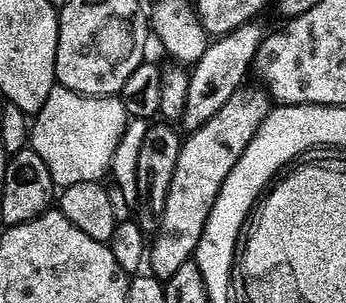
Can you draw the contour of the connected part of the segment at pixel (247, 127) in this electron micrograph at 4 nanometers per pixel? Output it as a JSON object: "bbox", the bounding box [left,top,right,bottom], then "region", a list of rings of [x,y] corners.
{"bbox":[148,84,272,279],"region":[[[243,84],[232,92],[224,106],[198,130],[189,131],[183,141],[176,168],[172,172],[172,184],[168,188],[166,203],[160,215],[162,223],[158,226],[158,235],[148,250],[148,270],[159,279],[162,270],[177,272],[181,266],[191,261],[194,249],[200,244],[200,236],[208,224],[208,216],[212,212],[212,204],[236,160],[248,148],[252,136],[264,124],[272,109],[271,99],[265,89],[253,90],[249,84]]]}

